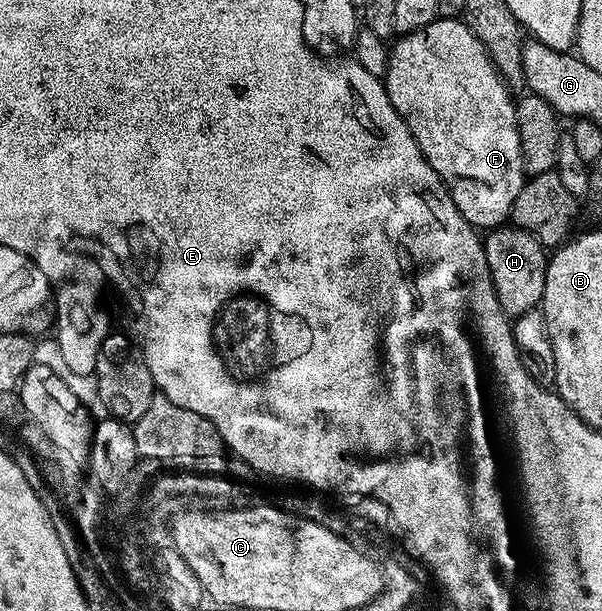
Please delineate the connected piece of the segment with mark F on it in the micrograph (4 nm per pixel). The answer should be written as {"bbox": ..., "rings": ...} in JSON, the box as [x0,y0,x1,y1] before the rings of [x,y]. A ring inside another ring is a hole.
{"bbox":[383,17,527,229],"rings":[[[439,17],[431,25],[402,34],[400,38],[389,47],[389,60],[383,76],[391,105],[399,117],[403,117],[423,157],[445,182],[449,196],[466,221],[474,229],[500,228],[504,224],[501,222],[512,216],[515,197],[519,197],[527,176],[518,143],[517,109],[505,84],[497,77],[488,51],[460,18]]]}

